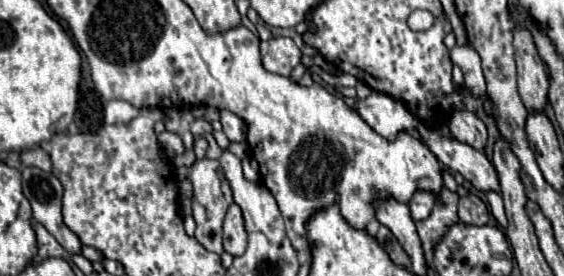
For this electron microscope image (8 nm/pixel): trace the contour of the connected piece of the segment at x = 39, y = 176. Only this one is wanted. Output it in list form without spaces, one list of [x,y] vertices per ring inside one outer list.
[[[22,168],[22,192],[32,204],[32,220],[40,222],[70,254],[80,254],[82,244],[62,222],[62,186],[56,176],[38,168]]]

